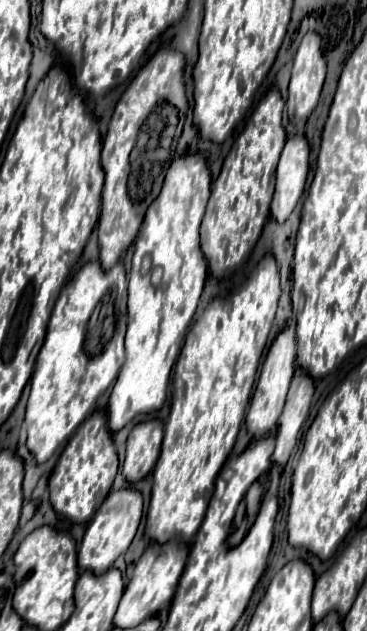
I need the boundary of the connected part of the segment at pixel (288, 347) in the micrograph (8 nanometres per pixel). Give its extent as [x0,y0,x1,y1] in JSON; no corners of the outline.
[246,325,296,439]

